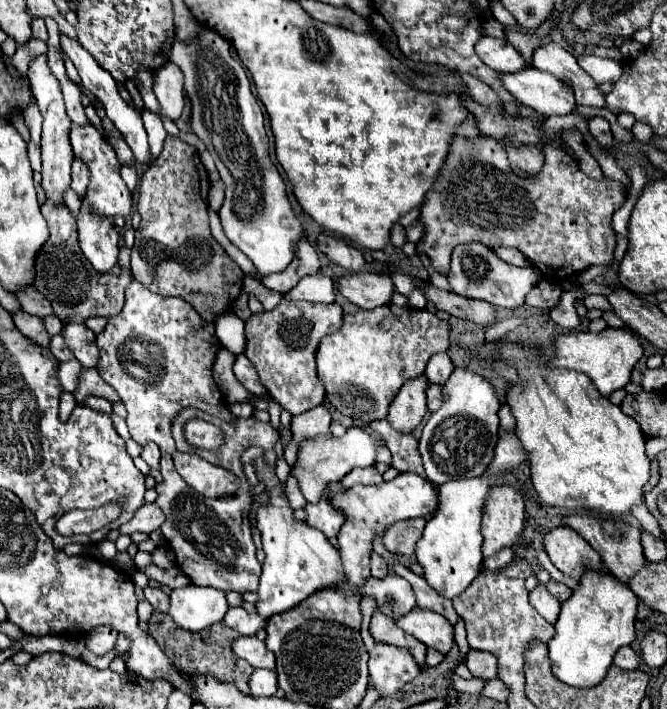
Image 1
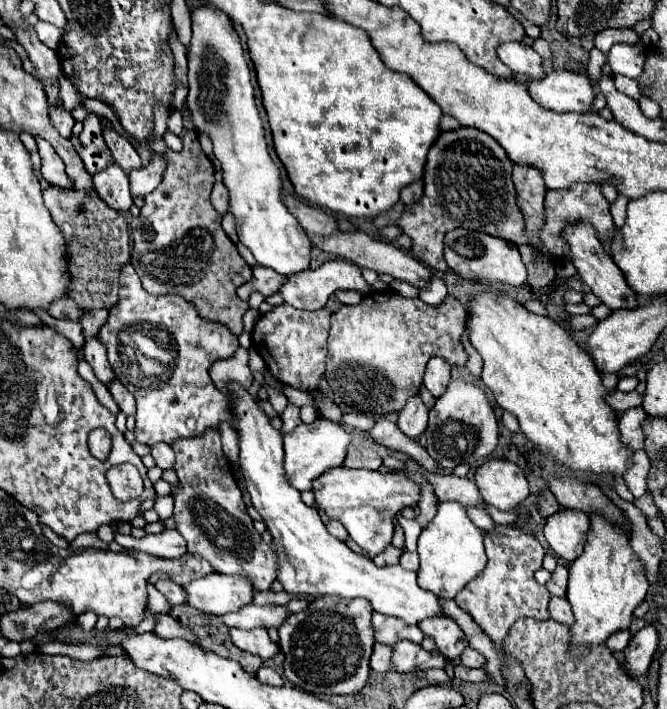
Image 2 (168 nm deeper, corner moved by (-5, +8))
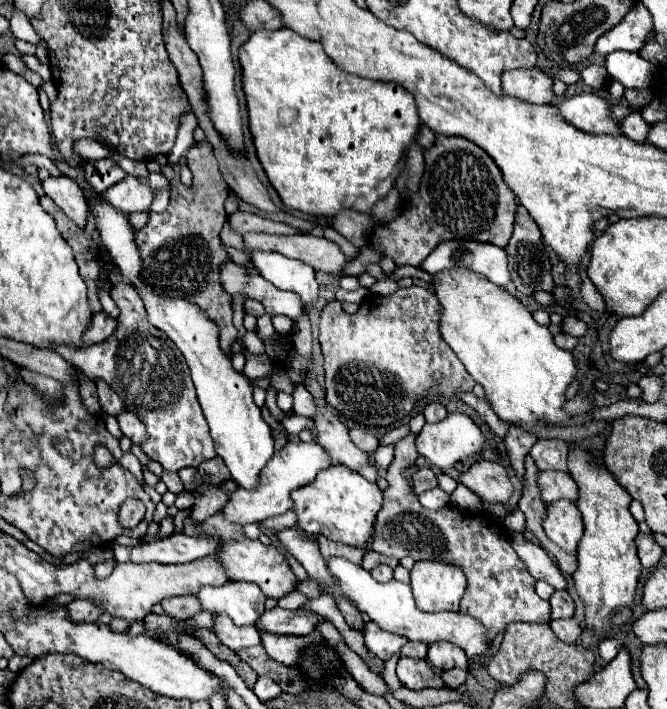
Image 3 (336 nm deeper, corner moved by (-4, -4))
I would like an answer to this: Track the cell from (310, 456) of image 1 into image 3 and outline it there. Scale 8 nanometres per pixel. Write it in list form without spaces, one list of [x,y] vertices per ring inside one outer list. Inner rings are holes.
[[[289,442],[285,448],[281,448],[279,452],[273,454],[273,458],[269,460],[269,464],[265,464],[265,468],[261,470],[261,484],[257,484],[257,488],[253,492],[237,486],[237,490],[233,494],[229,494],[227,504],[221,508],[221,514],[233,522],[233,524],[253,524],[253,522],[263,522],[265,518],[273,518],[279,516],[283,512],[287,512],[291,508],[291,498],[289,492],[309,484],[319,470],[327,468],[331,464],[329,454],[315,442],[305,444],[305,442]]]

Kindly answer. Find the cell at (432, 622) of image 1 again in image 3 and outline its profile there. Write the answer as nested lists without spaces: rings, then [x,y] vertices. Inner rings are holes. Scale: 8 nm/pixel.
[[[435,642],[429,644],[427,660],[439,668],[439,670],[449,670],[449,668],[469,668],[465,652],[461,652],[459,646],[449,644],[449,642]]]

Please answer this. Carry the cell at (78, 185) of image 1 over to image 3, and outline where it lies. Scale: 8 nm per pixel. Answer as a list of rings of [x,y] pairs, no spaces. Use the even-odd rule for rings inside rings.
[[[115,160],[87,162],[83,170],[85,170],[85,180],[93,192],[105,192],[107,188],[121,182],[127,176],[127,172]]]

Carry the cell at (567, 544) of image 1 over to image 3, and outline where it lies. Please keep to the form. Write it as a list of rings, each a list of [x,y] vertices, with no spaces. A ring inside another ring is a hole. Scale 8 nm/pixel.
[[[557,500],[557,504],[549,504],[543,518],[543,530],[549,540],[559,544],[569,554],[575,554],[583,536],[583,520],[579,508],[571,500]]]

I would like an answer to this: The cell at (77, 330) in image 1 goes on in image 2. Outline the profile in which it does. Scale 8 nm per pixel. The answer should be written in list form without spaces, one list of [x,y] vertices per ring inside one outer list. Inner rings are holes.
[[[96,336],[86,340],[86,344],[84,344],[84,360],[92,366],[96,378],[100,382],[106,384],[106,382],[110,382],[114,378],[114,372],[112,372],[112,368],[108,364],[108,358],[106,358],[106,346]]]

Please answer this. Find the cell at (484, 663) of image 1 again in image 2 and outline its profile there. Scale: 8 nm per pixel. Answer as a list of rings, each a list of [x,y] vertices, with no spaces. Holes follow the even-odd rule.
[[[466,648],[460,656],[460,662],[462,662],[462,666],[468,666],[468,668],[484,668],[486,666],[486,658],[480,652],[476,652],[474,648]]]

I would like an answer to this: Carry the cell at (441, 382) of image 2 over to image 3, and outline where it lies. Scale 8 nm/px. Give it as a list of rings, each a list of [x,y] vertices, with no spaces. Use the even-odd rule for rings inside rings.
[[[429,402],[423,410],[423,416],[425,416],[425,422],[433,424],[433,422],[441,422],[445,416],[447,416],[447,410],[443,404],[439,402]]]

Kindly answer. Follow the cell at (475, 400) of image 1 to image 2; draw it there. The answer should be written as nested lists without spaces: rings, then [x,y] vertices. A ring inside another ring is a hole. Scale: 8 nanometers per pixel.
[[[450,380],[446,392],[436,400],[430,410],[426,428],[426,452],[446,470],[454,470],[460,464],[480,466],[498,446],[498,422],[494,408],[490,406],[486,392],[472,382]]]

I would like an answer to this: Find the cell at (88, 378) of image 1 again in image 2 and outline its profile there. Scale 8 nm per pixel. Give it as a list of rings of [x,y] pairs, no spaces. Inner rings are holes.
[[[112,380],[110,384],[106,384],[106,388],[110,390],[110,394],[114,396],[114,400],[116,400],[118,408],[120,408],[126,416],[130,416],[130,414],[134,414],[134,412],[136,412],[134,396],[128,392],[128,388],[126,388],[120,380]]]

